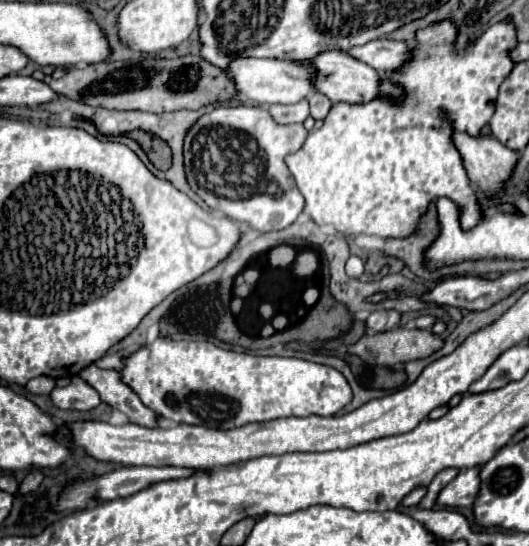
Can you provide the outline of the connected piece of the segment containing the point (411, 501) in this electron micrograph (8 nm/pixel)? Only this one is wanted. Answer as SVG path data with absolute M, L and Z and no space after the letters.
M420 486L420 488L416 488L416 490L412 490L404 500L402 500L402 506L404 508L410 508L410 506L416 506L422 498L424 498L424 494L426 494L426 488L424 486Z

